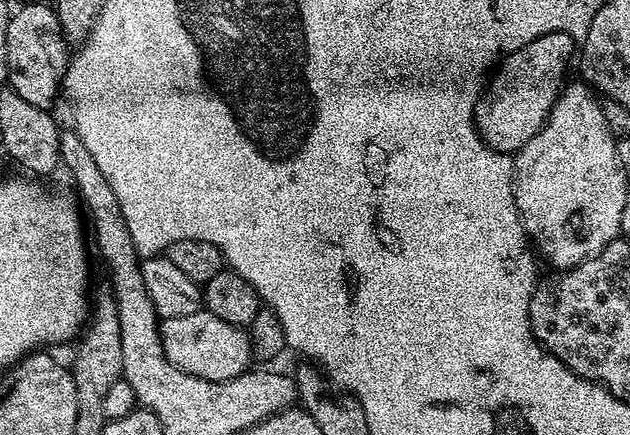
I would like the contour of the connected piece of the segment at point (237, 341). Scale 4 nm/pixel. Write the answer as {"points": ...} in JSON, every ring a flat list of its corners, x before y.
{"points":[[206,309,189,313,189,317,169,317,162,320,159,336,165,349,165,357,177,369,193,373,205,381,229,381,252,366,251,340,248,332,241,327,221,321]]}

